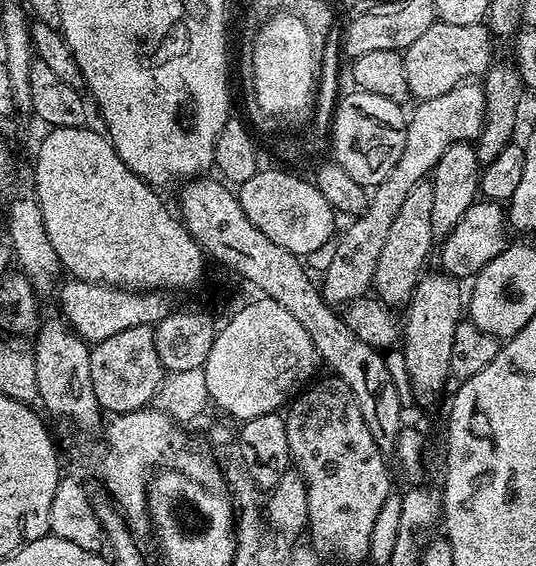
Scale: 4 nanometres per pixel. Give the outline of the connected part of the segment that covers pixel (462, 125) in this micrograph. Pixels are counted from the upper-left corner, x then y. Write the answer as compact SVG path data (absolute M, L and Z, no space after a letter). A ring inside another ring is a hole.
M478 81L462 82L441 96L418 101L415 105L415 110L410 111L408 117L401 160L397 160L393 172L385 176L382 184L374 187L362 214L348 221L351 223L344 228L343 235L341 230L337 238L337 252L333 252L329 268L322 271L321 293L332 307L339 308L339 305L342 307L349 304L354 298L364 297L372 289L377 260L381 260L381 248L385 248L385 239L389 237L389 228L393 225L397 212L401 212L401 204L405 204L413 188L432 173L447 148L454 143L478 139L483 131L487 101L483 95L483 87Z

